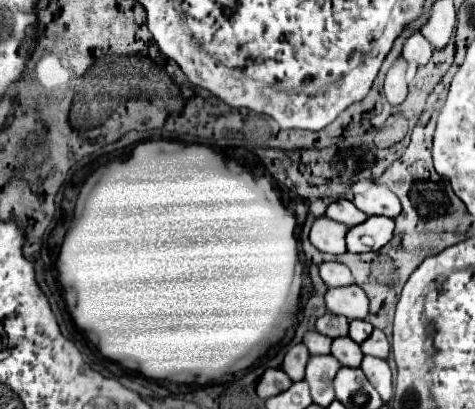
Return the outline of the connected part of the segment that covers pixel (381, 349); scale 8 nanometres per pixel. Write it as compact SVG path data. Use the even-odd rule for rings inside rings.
M375 329L373 335L361 345L361 351L365 355L373 355L373 357L379 357L379 359L387 359L389 349L391 349L391 345L389 345L389 341L387 341L387 337L381 329Z

